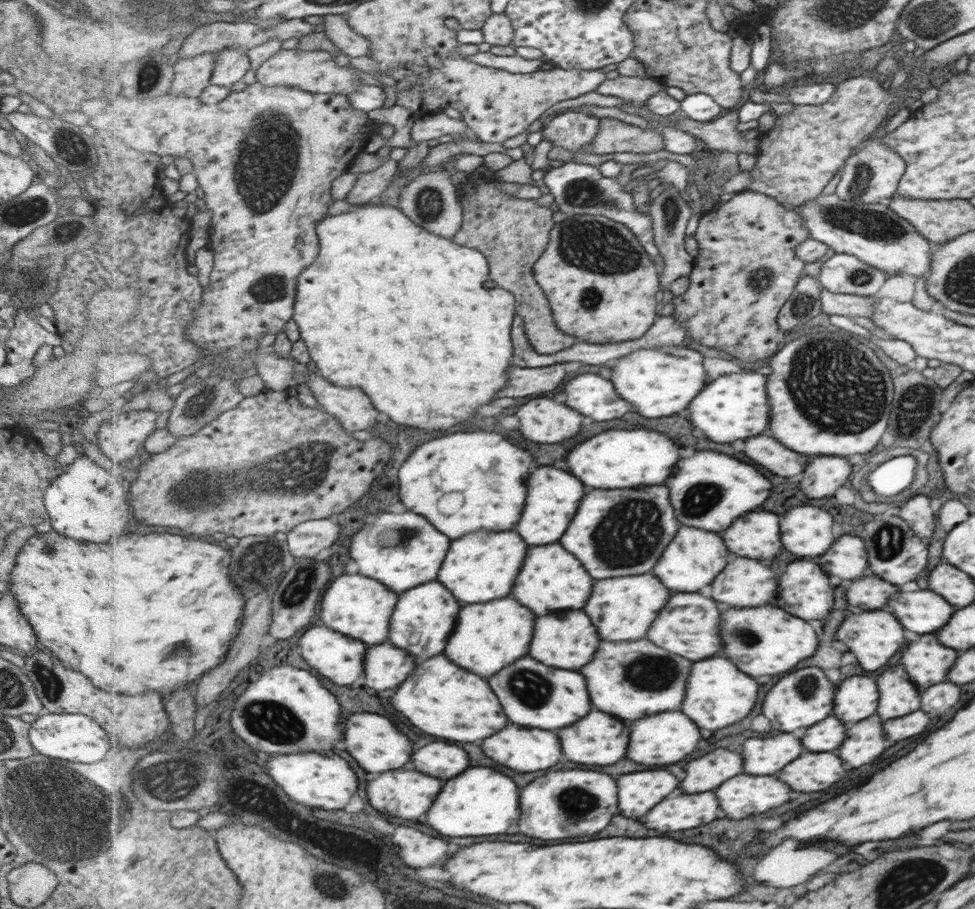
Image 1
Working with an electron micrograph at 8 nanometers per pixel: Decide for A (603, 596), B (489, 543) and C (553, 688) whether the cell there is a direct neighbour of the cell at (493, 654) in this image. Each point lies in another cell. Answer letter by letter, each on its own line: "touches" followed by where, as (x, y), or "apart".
A: apart
B: touches (486, 601)
C: touches (508, 666)

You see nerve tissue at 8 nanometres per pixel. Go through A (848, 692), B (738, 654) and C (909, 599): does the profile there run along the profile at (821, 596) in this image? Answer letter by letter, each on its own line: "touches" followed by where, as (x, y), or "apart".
A: apart
B: touches (799, 617)
C: apart

